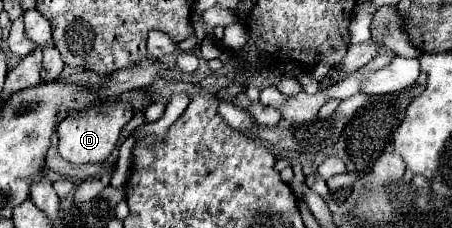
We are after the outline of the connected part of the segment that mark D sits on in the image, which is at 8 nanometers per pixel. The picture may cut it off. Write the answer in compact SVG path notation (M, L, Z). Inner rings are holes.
M113 100L113 102L103 102L103 106L89 110L83 118L73 118L67 116L59 126L57 126L57 136L59 144L57 150L61 158L65 158L71 164L87 164L87 162L105 162L109 154L113 152L121 128L133 118L133 108L125 100Z

